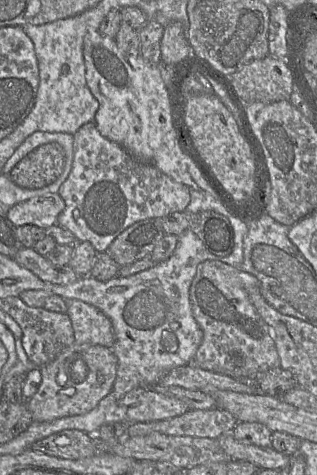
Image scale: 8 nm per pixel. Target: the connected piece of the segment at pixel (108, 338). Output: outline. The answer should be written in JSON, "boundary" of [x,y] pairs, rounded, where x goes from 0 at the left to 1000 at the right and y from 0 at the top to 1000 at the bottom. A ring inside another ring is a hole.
{"boundary":[[[202,629],[240,724],[353,731],[363,705],[344,669],[303,646],[243,629]]]}

